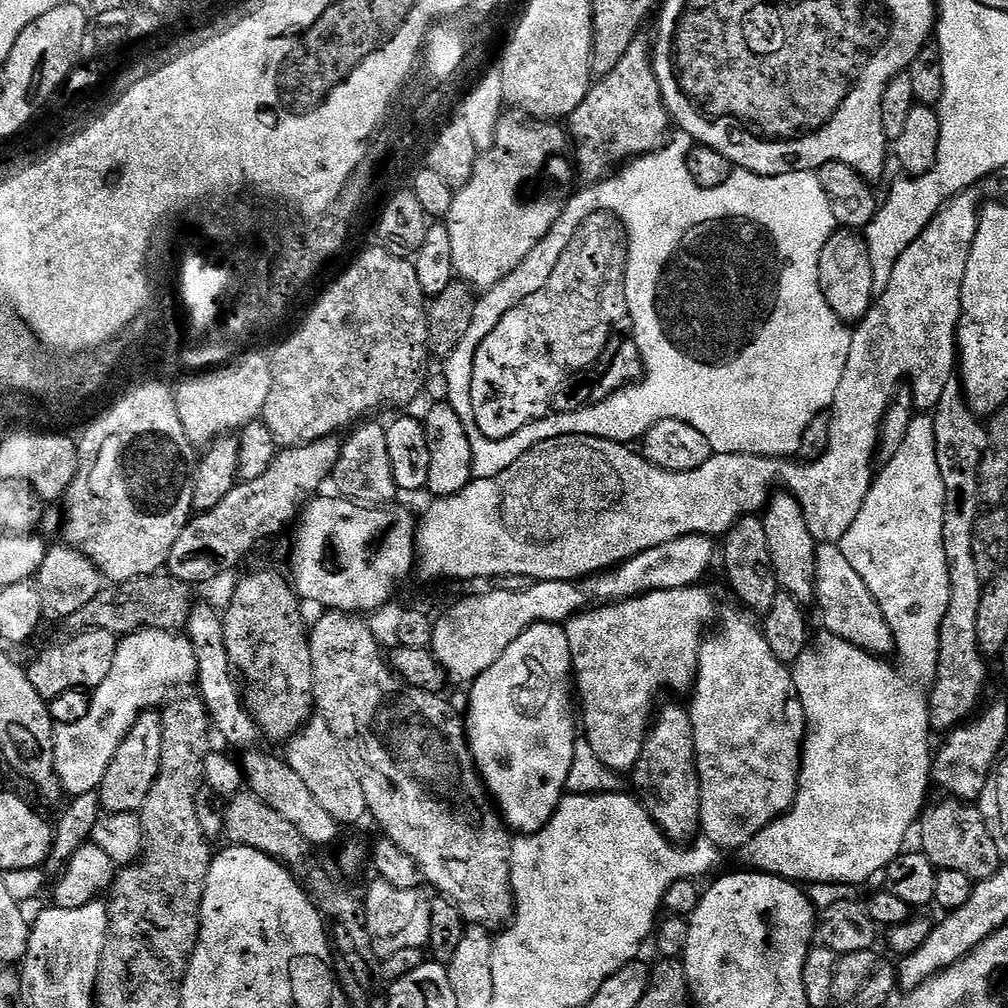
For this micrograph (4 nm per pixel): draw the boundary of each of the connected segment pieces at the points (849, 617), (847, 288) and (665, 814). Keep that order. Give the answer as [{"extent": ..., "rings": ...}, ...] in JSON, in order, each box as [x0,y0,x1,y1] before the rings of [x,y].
[{"extent":[814,543,894,654],"rings":[[[839,543],[816,545],[814,562],[814,604],[820,607],[820,620],[824,623],[823,631],[830,636],[837,636],[862,650],[873,654],[888,654],[894,648],[890,630],[874,594],[862,582],[862,574],[850,566],[846,554],[842,554]]]},{"extent":[818,230,874,322],"rings":[[[837,230],[822,246],[822,254],[818,258],[818,278],[820,289],[834,314],[845,322],[859,322],[871,310],[874,303],[872,287],[872,267],[868,257],[868,246],[860,240],[855,231]]]},{"extent":[630,704,700,846],"rings":[[[663,704],[659,705],[655,713],[654,723],[649,727],[648,734],[644,738],[640,757],[630,773],[630,779],[636,787],[635,795],[650,814],[650,818],[660,828],[661,834],[672,843],[683,846],[697,839],[700,832],[700,779],[696,773],[692,717],[685,705],[683,708],[680,704]]]}]

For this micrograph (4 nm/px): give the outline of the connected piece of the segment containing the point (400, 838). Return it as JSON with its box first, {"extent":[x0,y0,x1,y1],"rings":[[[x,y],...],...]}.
{"extent":[308,610,514,930],"rings":[[[328,610],[323,613],[324,617],[310,628],[308,641],[310,642],[310,662],[312,663],[312,699],[315,711],[319,719],[334,730],[334,738],[338,738],[341,748],[348,756],[348,761],[352,764],[354,774],[358,778],[358,786],[362,786],[362,794],[366,794],[366,806],[368,816],[376,819],[376,824],[381,828],[383,835],[387,839],[393,840],[420,868],[420,875],[425,881],[428,880],[437,888],[439,895],[455,906],[460,917],[469,925],[477,928],[487,928],[489,930],[500,930],[511,921],[514,915],[514,897],[512,894],[512,875],[510,874],[510,832],[505,826],[501,817],[497,815],[491,807],[484,808],[486,796],[485,789],[476,765],[472,763],[472,752],[468,749],[468,738],[466,735],[466,724],[452,713],[452,708],[443,699],[443,695],[435,692],[423,692],[414,686],[410,686],[406,681],[400,679],[392,670],[392,665],[387,659],[380,657],[380,644],[376,641],[376,636],[363,624],[359,615],[351,612],[337,612]]]}

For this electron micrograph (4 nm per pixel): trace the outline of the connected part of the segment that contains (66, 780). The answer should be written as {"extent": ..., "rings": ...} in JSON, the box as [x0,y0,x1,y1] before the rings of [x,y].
{"extent":[54,629,196,797],"rings":[[[147,629],[123,637],[117,643],[114,666],[110,666],[106,682],[91,693],[92,705],[86,718],[65,724],[56,732],[54,766],[61,789],[69,797],[96,792],[118,746],[136,721],[149,710],[159,709],[175,693],[175,688],[191,685],[195,678],[196,655],[187,635]]]}

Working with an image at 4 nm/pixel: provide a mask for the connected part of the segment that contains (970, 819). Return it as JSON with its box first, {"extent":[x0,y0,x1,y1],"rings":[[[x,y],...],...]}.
{"extent":[919,798,1002,882],"rings":[[[940,798],[937,804],[929,803],[919,821],[920,844],[924,856],[937,870],[958,870],[966,874],[973,882],[990,878],[1002,867],[998,846],[986,830],[979,807],[955,798]]]}

